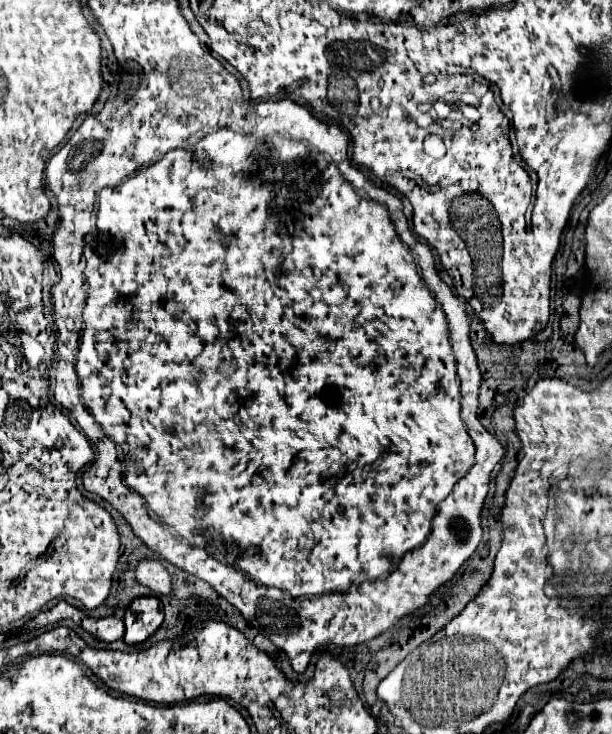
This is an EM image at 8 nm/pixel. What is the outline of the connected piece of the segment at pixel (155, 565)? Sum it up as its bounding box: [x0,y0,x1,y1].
[136,559,172,595]

